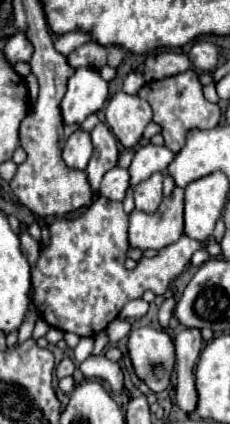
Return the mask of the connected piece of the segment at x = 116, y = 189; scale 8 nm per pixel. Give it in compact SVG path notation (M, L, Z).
M113 167L103 175L99 195L109 197L113 201L123 201L127 187L129 187L129 171L121 167Z

